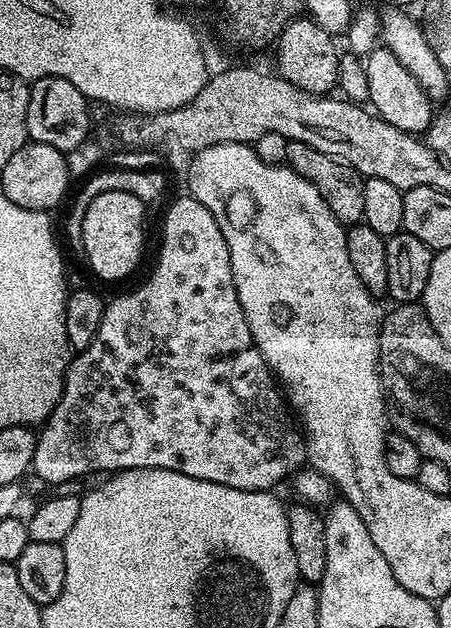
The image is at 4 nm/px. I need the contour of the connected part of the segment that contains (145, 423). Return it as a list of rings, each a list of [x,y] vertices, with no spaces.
[[[179,197],[167,209],[163,217],[163,246],[159,249],[159,262],[144,285],[132,293],[108,300],[103,306],[101,327],[89,347],[78,350],[68,364],[67,377],[63,381],[63,394],[55,404],[55,410],[42,422],[35,439],[35,454],[31,469],[47,485],[61,487],[67,481],[90,478],[90,473],[114,475],[125,469],[168,469],[181,475],[193,475],[193,479],[205,479],[209,483],[221,483],[225,487],[237,487],[241,491],[266,493],[274,490],[283,480],[294,478],[307,461],[307,443],[303,440],[300,426],[273,376],[261,351],[255,346],[245,311],[241,311],[241,299],[237,299],[237,287],[233,283],[233,271],[229,259],[229,247],[217,219],[196,197]]]

